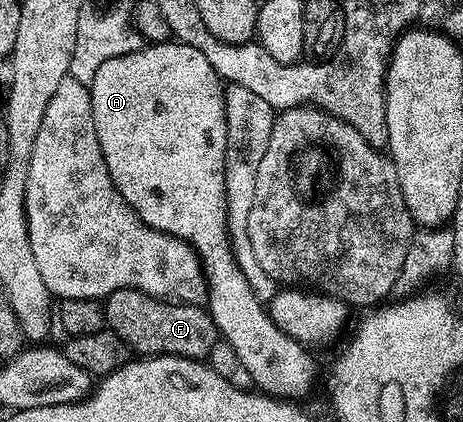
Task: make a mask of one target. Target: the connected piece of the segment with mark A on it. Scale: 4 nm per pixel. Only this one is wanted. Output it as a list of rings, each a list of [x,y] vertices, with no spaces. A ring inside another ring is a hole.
[[[167,39],[159,43],[148,43],[144,45],[145,49],[136,49],[133,53],[121,52],[115,57],[105,59],[98,67],[91,84],[91,96],[93,105],[94,130],[98,135],[98,143],[101,144],[102,155],[104,156],[106,167],[109,169],[109,175],[117,190],[121,193],[122,199],[133,209],[134,212],[150,228],[157,229],[159,232],[168,233],[180,241],[188,242],[195,249],[203,266],[203,274],[207,277],[208,299],[206,308],[216,324],[216,332],[223,340],[228,341],[230,347],[237,353],[238,359],[252,376],[253,382],[267,396],[277,399],[300,399],[312,389],[312,357],[311,352],[306,351],[305,346],[300,342],[288,337],[279,329],[271,317],[268,310],[256,298],[256,289],[250,283],[246,283],[246,275],[238,267],[238,263],[232,254],[232,243],[228,240],[228,208],[226,207],[226,187],[224,186],[224,160],[226,159],[226,111],[224,110],[224,90],[222,78],[216,74],[214,67],[210,67],[210,59],[202,55],[189,45],[182,45],[175,39]]]

